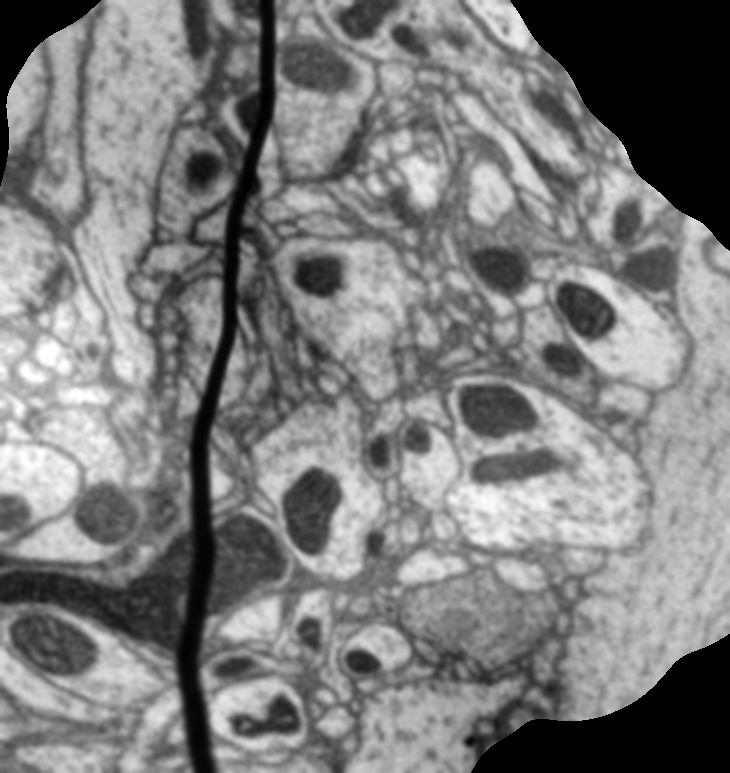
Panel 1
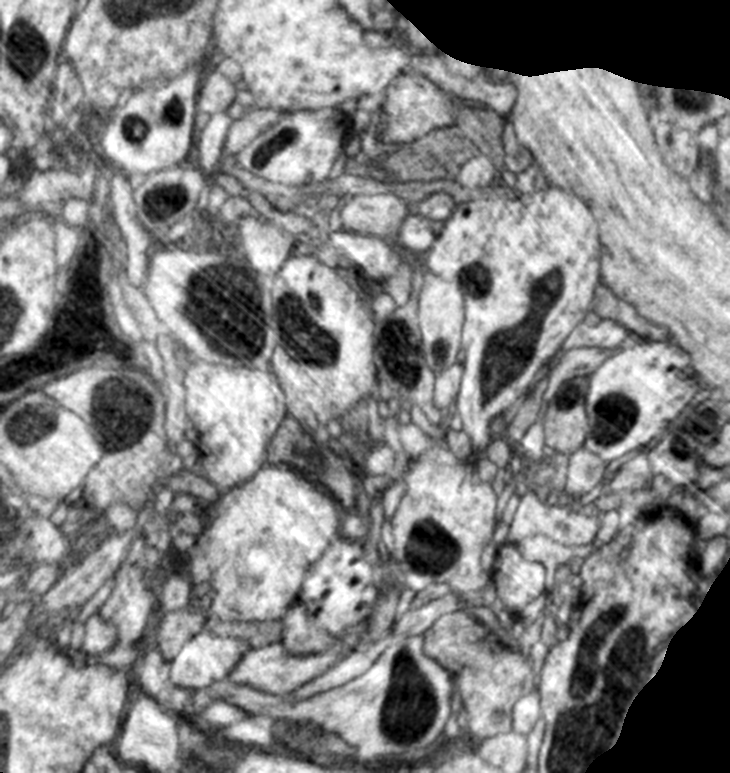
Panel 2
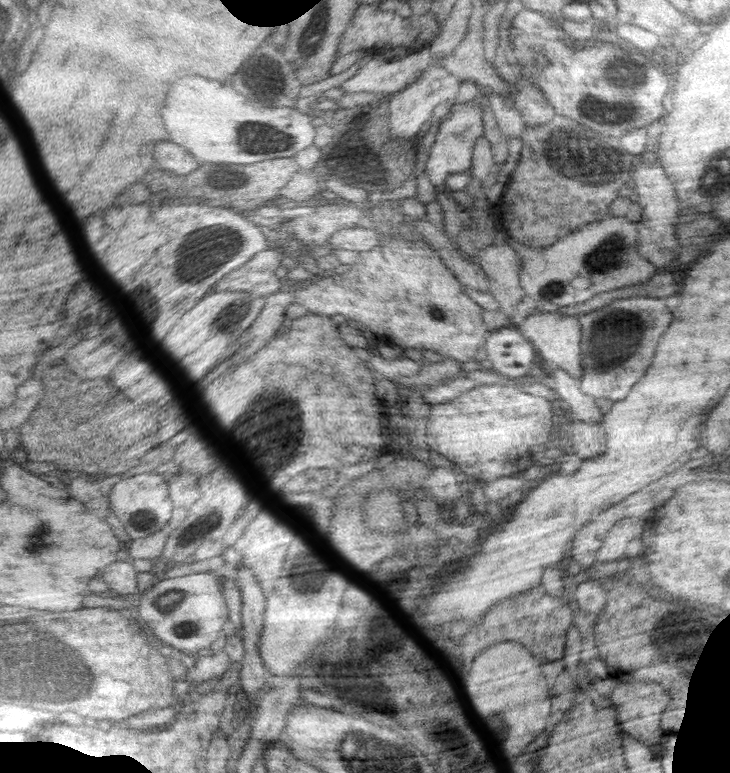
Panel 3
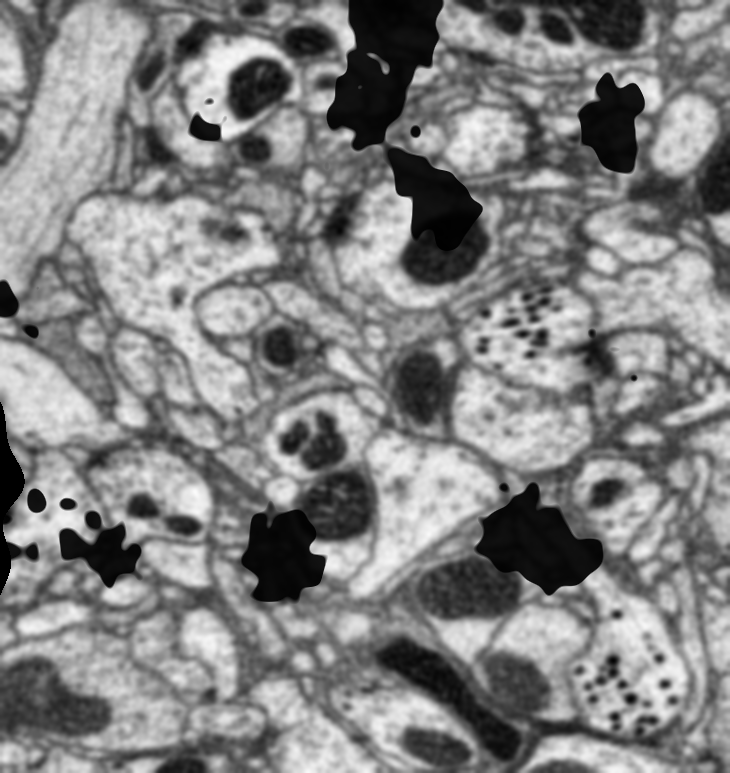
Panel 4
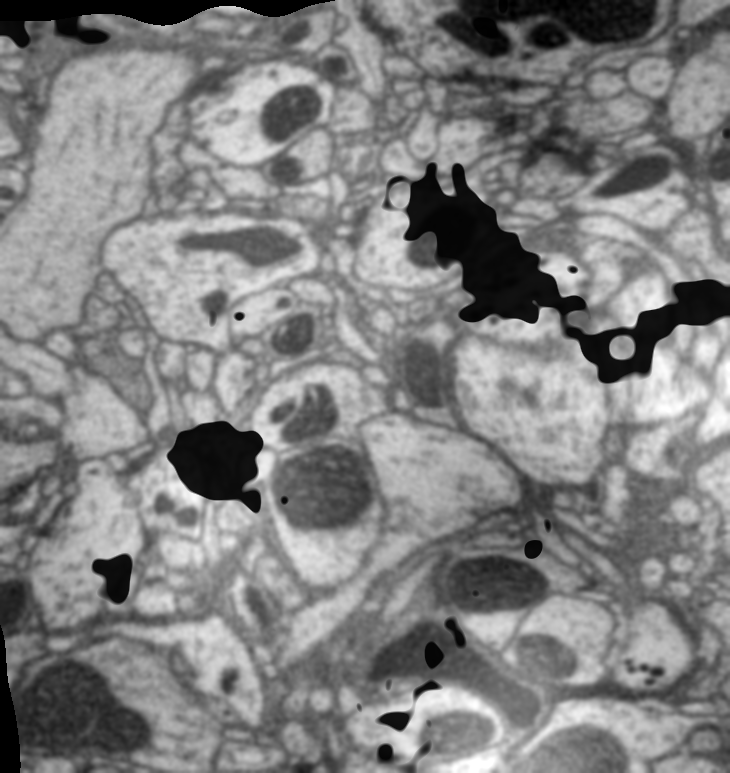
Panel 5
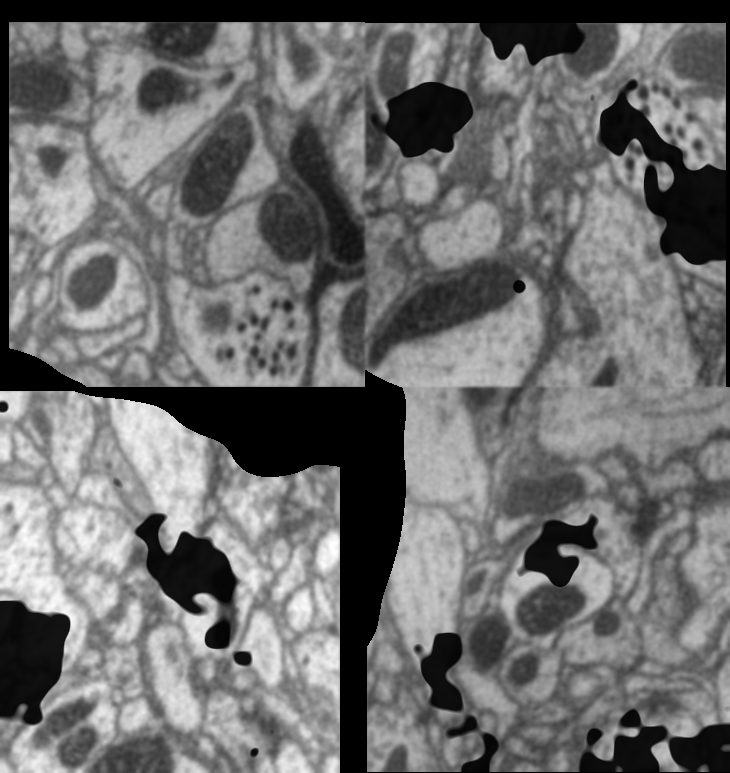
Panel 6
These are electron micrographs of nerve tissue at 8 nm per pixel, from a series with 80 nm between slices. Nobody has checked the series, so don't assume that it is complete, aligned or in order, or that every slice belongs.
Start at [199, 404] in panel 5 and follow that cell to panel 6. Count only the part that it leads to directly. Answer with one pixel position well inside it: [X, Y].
[132, 617]

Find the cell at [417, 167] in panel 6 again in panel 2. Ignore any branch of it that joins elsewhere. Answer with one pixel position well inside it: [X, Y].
[509, 752]

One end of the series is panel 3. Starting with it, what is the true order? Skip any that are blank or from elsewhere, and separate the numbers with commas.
3, 1, 2, 5, 4, 6

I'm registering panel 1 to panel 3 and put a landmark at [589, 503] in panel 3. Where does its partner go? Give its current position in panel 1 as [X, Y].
[112, 326]

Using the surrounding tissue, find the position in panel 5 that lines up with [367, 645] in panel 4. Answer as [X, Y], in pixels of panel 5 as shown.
[386, 649]

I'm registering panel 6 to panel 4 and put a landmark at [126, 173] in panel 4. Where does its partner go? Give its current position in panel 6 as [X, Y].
[664, 495]

